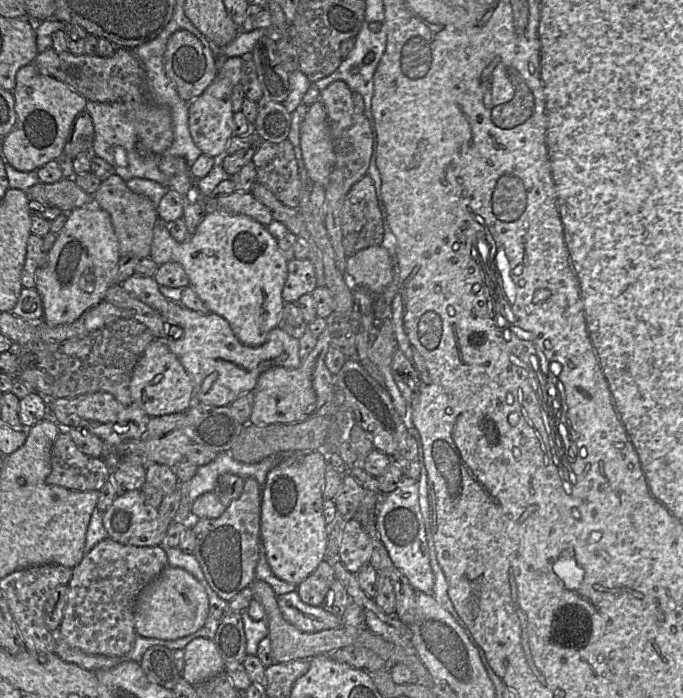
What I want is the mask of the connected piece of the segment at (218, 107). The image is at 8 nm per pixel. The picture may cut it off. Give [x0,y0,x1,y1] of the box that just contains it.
[188,57,241,157]

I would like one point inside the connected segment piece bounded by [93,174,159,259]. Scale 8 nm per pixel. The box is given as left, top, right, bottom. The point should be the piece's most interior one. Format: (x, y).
(134, 216)

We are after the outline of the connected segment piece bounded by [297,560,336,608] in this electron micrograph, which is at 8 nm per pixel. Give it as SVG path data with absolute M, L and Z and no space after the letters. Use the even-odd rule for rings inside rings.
M323 560L317 569L297 586L298 595L304 603L324 608L326 595L335 579L334 569Z

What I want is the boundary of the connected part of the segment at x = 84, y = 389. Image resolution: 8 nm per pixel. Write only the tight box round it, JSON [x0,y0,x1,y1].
[12,318,154,406]

